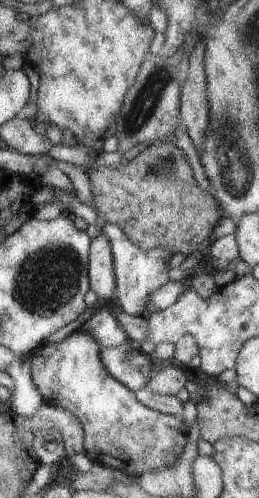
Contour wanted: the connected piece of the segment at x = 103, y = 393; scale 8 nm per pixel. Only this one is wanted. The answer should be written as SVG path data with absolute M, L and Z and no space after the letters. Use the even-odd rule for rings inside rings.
M77 328L54 343L41 342L23 356L30 368L30 379L46 405L61 407L73 414L82 426L82 453L92 462L120 470L135 478L148 470L172 465L185 444L188 426L181 416L160 413L137 402L134 392L117 382L100 361L102 348L87 332Z

